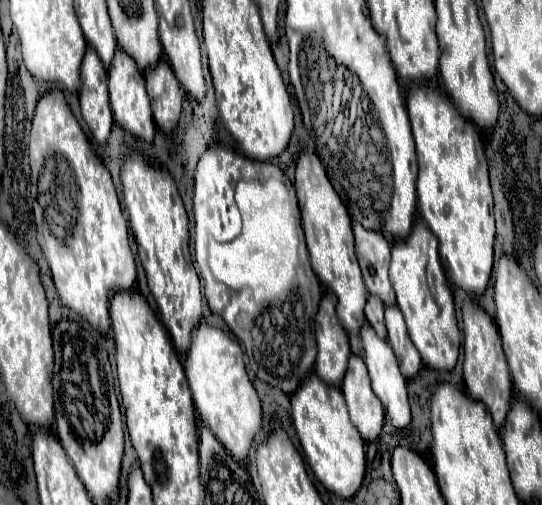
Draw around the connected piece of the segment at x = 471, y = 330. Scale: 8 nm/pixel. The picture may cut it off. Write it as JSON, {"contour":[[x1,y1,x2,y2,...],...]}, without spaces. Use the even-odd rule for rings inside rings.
{"contour":[[466,301,462,307,462,319,464,319,464,383,466,391,474,401,482,401,496,427,500,427,508,415,510,401,512,401,512,383,510,383,510,371,506,367,506,357,500,345,500,335,490,319,490,315,474,305,472,301]]}

